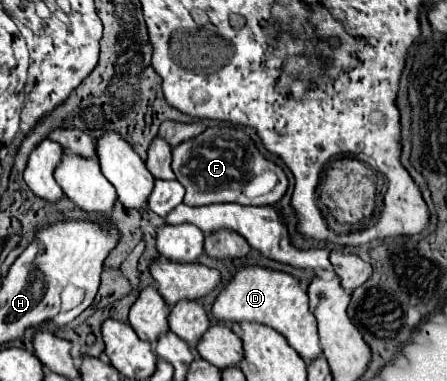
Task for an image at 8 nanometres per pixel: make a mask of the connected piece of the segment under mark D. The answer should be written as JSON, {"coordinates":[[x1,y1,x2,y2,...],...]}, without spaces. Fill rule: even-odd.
{"coordinates":[[264,267,242,269,216,297,216,303,212,305,212,315,224,323,252,321,276,329,306,363,312,363,312,359,322,355,316,319,308,309,308,295,300,289,298,279,294,279,292,275]]}

